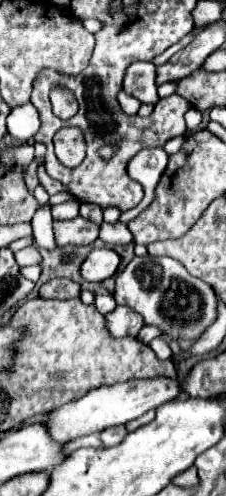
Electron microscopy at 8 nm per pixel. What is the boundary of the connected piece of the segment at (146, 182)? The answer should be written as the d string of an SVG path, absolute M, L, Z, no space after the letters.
M163 148L141 150L135 154L135 158L129 160L127 172L133 180L137 180L143 186L145 195L141 203L135 208L121 213L120 222L128 224L153 201L153 190L159 182L159 176L165 170L165 166L167 166L167 152Z

